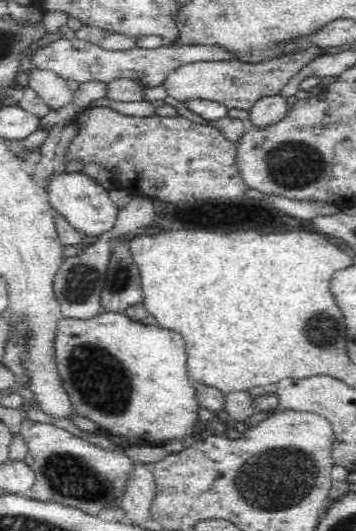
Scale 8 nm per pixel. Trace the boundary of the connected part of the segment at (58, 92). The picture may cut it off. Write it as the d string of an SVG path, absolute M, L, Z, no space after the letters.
M32 68L29 74L29 87L35 90L46 105L46 114L58 112L66 106L73 95L66 80L52 71Z

